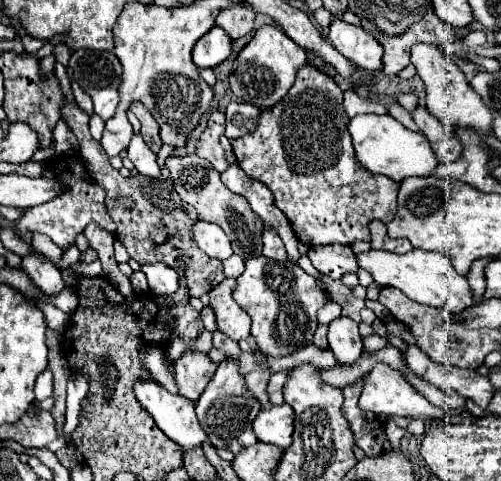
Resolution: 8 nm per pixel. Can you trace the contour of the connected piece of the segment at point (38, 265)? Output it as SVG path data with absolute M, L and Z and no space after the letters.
M38 255L24 257L22 267L46 297L54 297L56 293L60 293L66 287L62 283L62 275L56 269L56 265L50 261L40 261Z

